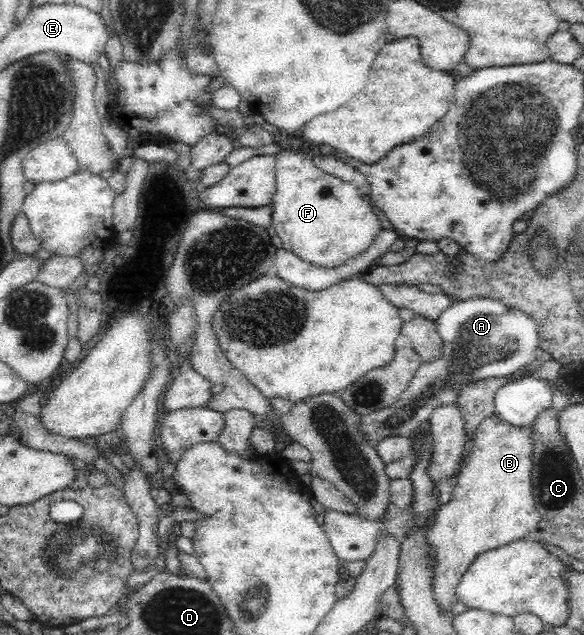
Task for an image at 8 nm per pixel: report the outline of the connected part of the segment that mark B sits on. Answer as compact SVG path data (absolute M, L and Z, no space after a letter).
M496 413L485 418L476 428L461 468L455 475L457 483L452 496L438 508L425 541L432 559L432 592L444 614L449 614L449 608L458 601L455 588L479 554L537 533L541 517L533 494L533 443L530 425L513 426Z

